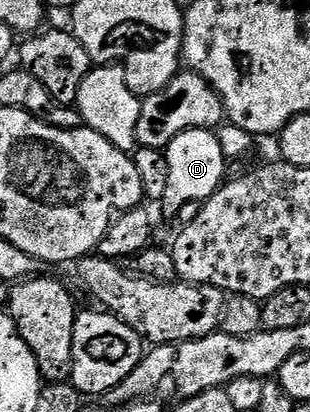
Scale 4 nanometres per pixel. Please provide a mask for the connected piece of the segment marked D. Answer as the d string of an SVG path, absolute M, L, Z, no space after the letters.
M186 130L181 132L166 148L167 154L167 183L163 186L163 206L171 213L171 216L178 215L181 208L190 202L202 203L212 198L219 191L225 179L228 177L228 158L222 154L221 144L215 130Z

